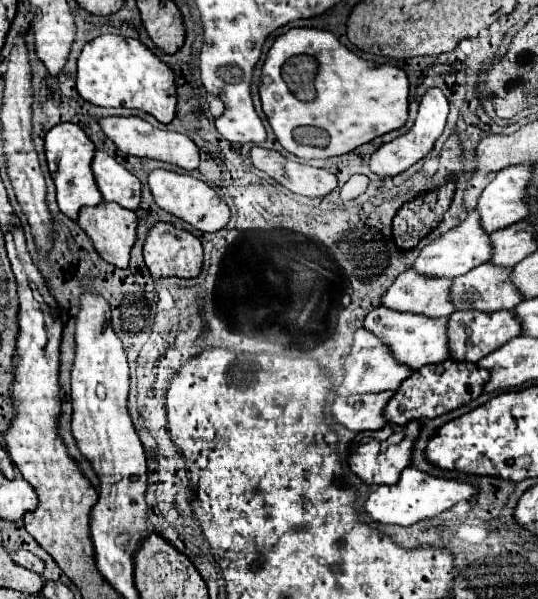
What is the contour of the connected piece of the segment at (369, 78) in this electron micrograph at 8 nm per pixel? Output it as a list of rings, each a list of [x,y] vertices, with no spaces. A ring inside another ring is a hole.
[[[291,28],[273,42],[265,58],[259,96],[263,102],[263,112],[279,144],[287,152],[311,160],[347,154],[385,132],[401,128],[407,120],[409,82],[401,68],[389,64],[375,66],[359,58],[331,32],[315,28]],[[295,54],[309,54],[319,60],[319,72],[315,78],[317,98],[313,102],[297,100],[281,78],[281,66],[285,64],[285,58]],[[295,128],[303,132],[293,134]]]

